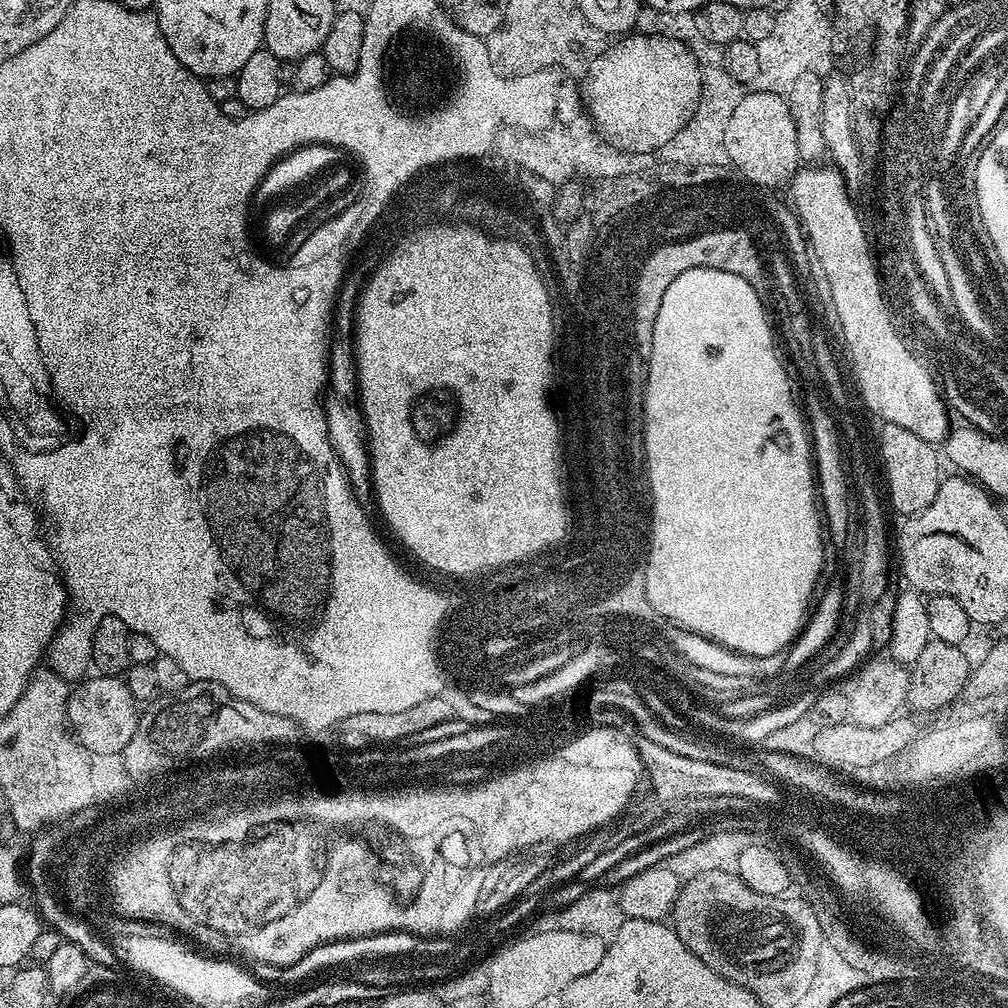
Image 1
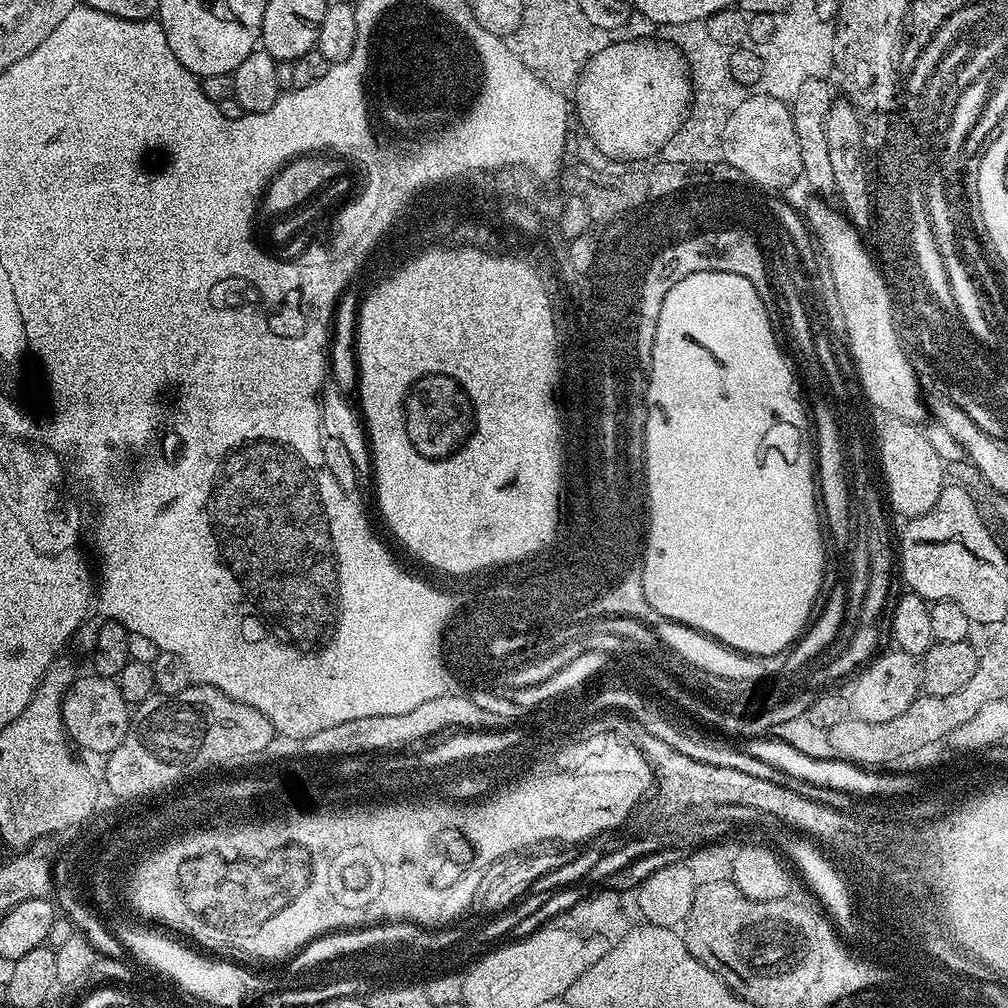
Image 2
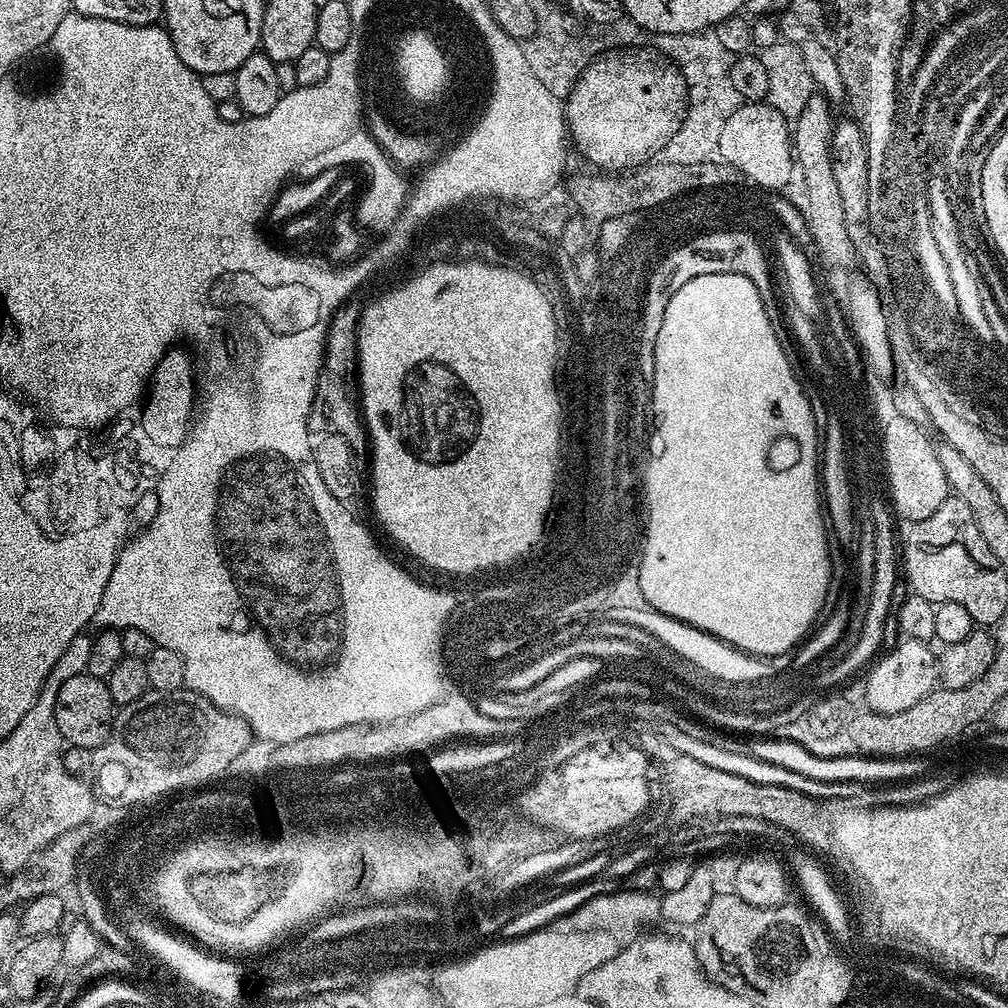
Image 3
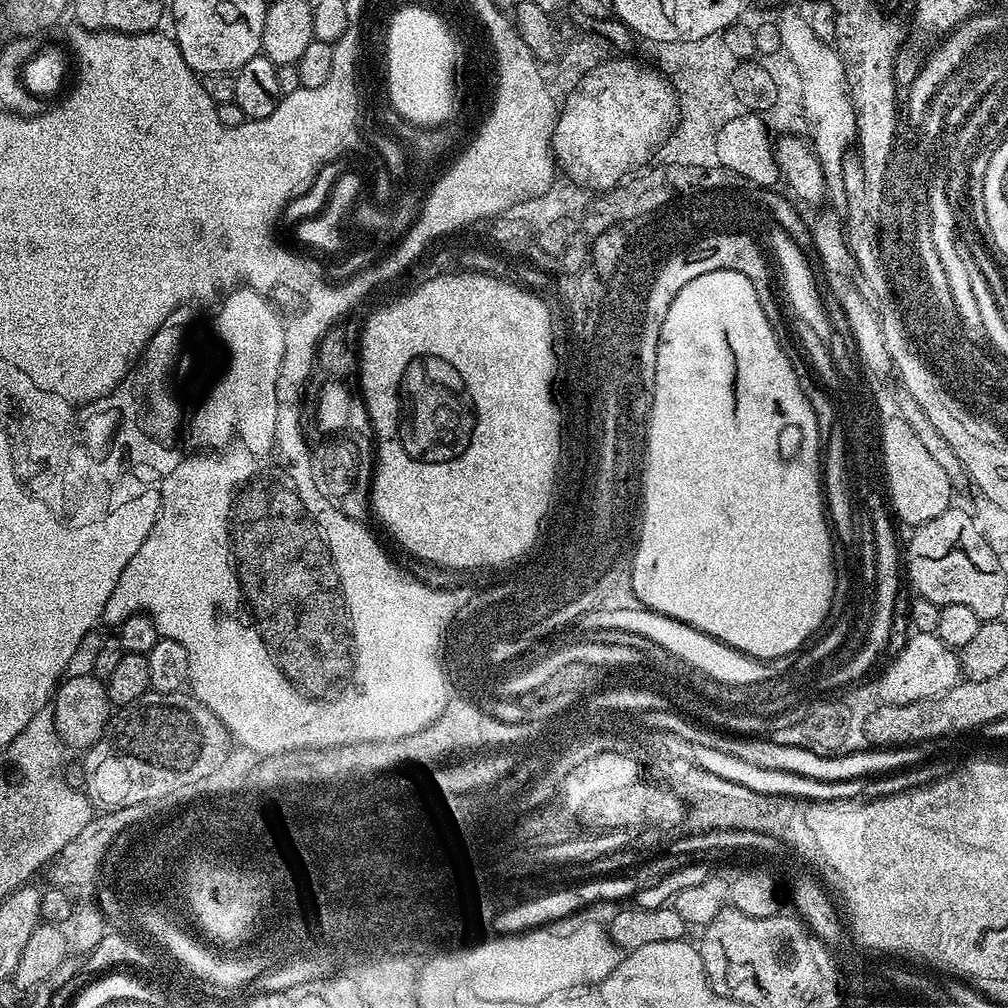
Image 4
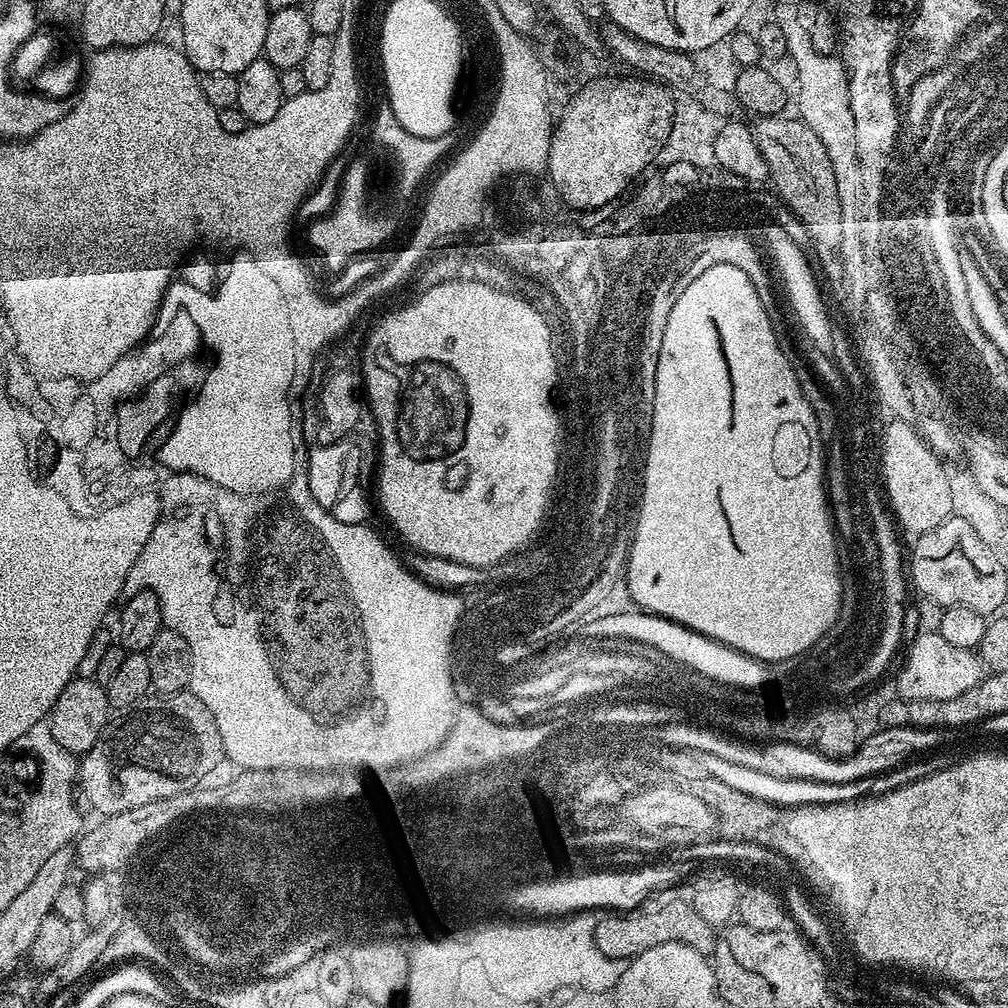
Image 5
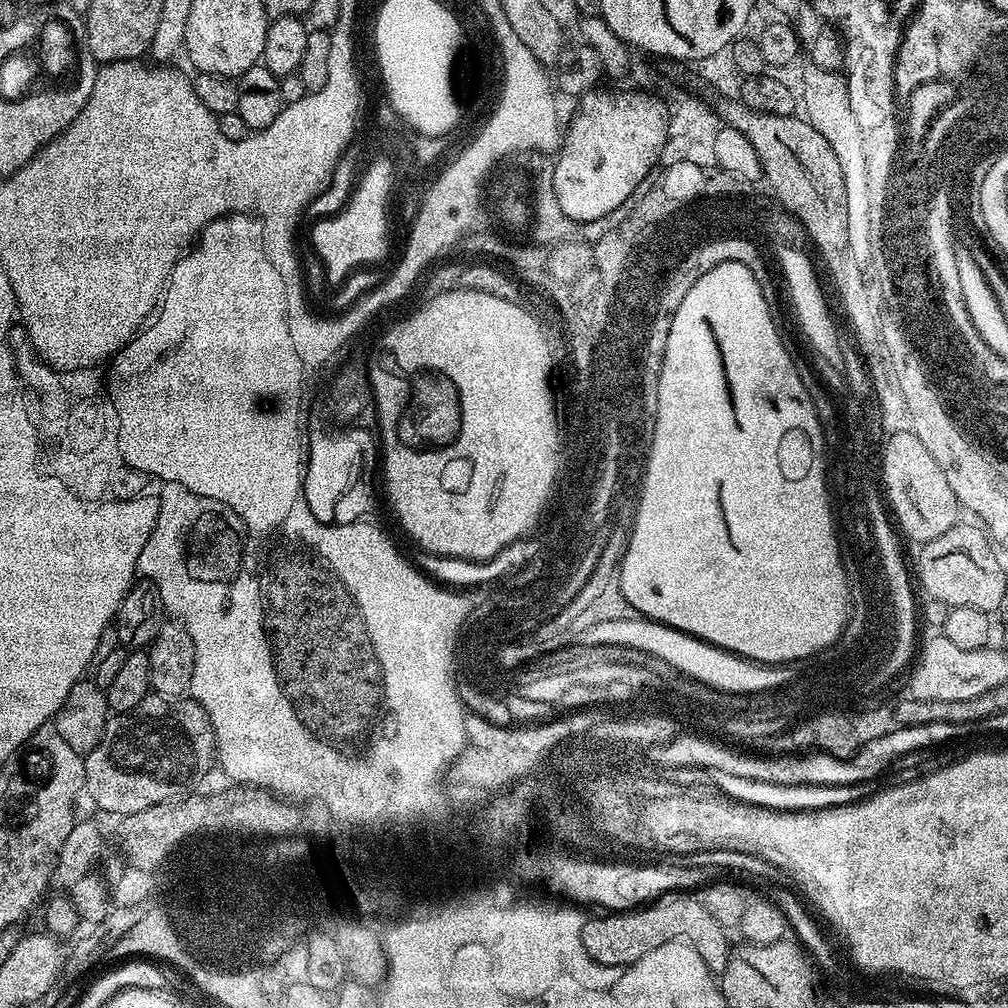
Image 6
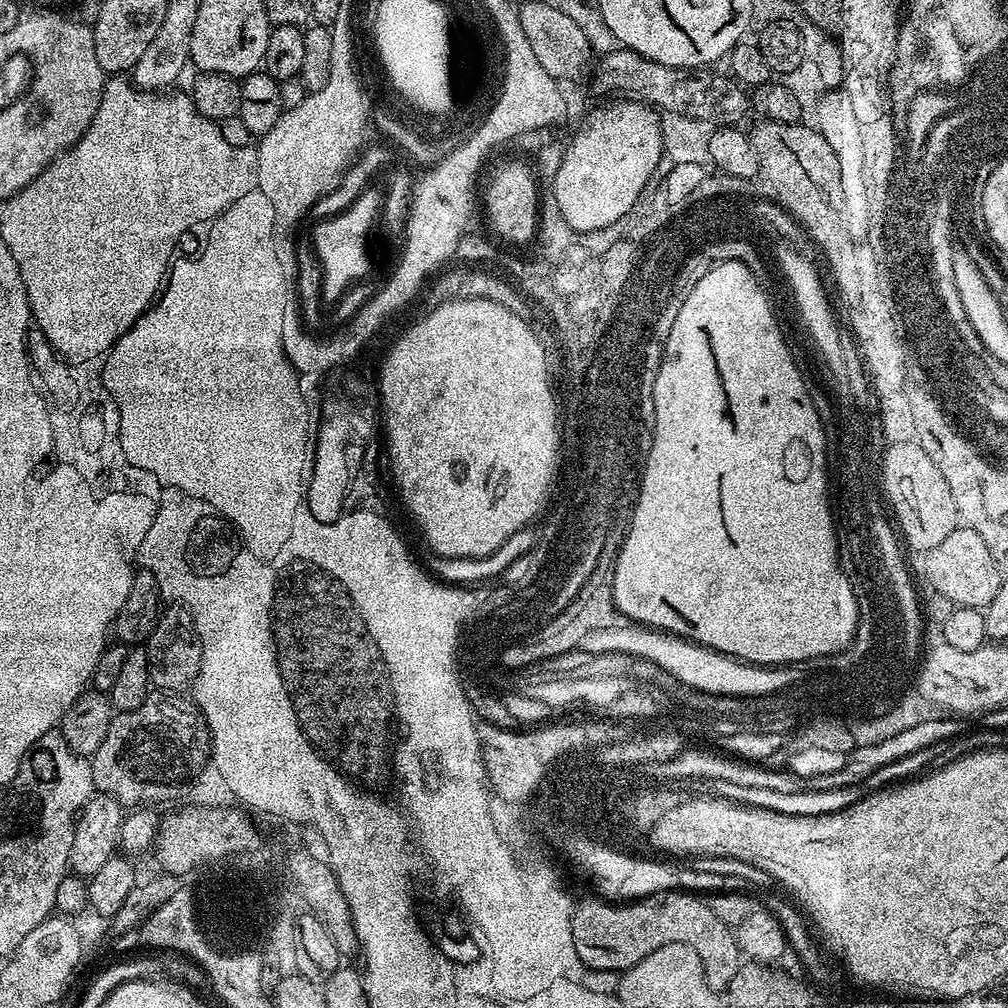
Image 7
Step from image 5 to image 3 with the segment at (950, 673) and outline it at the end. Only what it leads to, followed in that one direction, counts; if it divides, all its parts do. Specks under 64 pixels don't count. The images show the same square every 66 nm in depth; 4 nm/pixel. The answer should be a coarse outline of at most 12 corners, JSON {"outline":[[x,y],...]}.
{"outline":[[900,638],[867,669],[865,705],[897,714],[937,691],[931,643]]}

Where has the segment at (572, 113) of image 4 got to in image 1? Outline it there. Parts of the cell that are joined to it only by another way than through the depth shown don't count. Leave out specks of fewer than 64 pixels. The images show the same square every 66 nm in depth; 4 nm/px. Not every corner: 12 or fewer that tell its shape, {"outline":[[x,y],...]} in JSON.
{"outline":[[621,35],[587,92],[624,148],[668,140],[702,74],[687,44]]}

